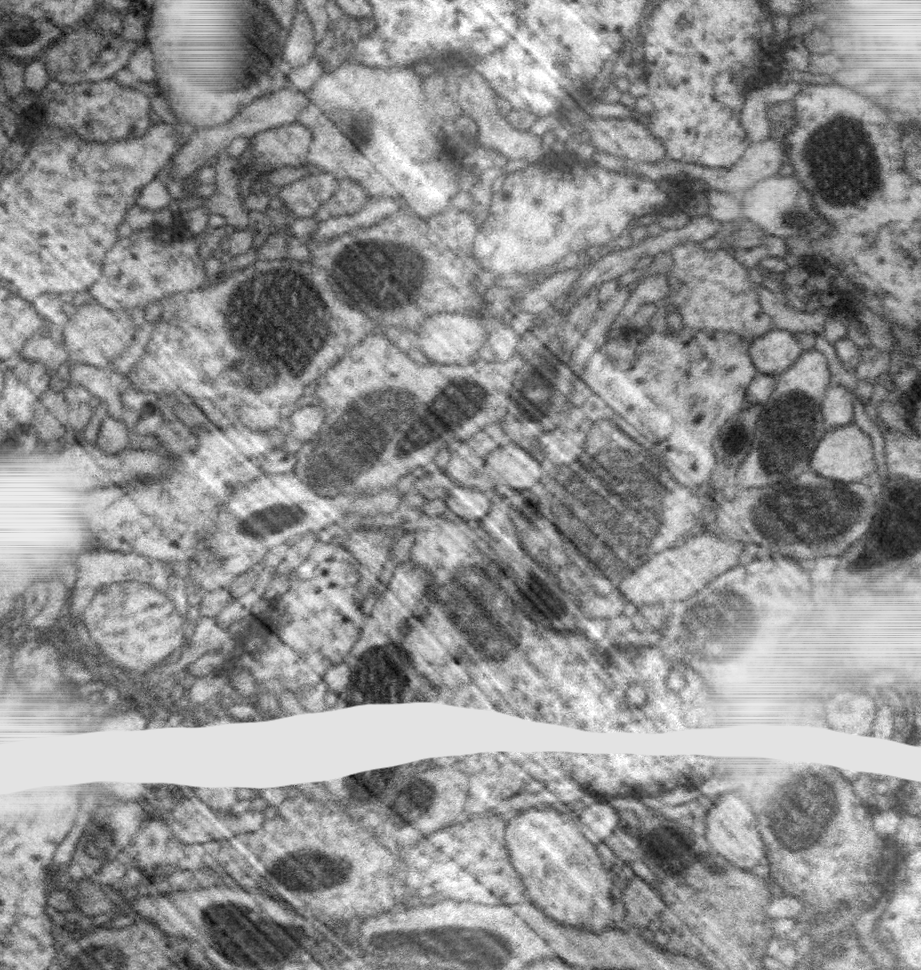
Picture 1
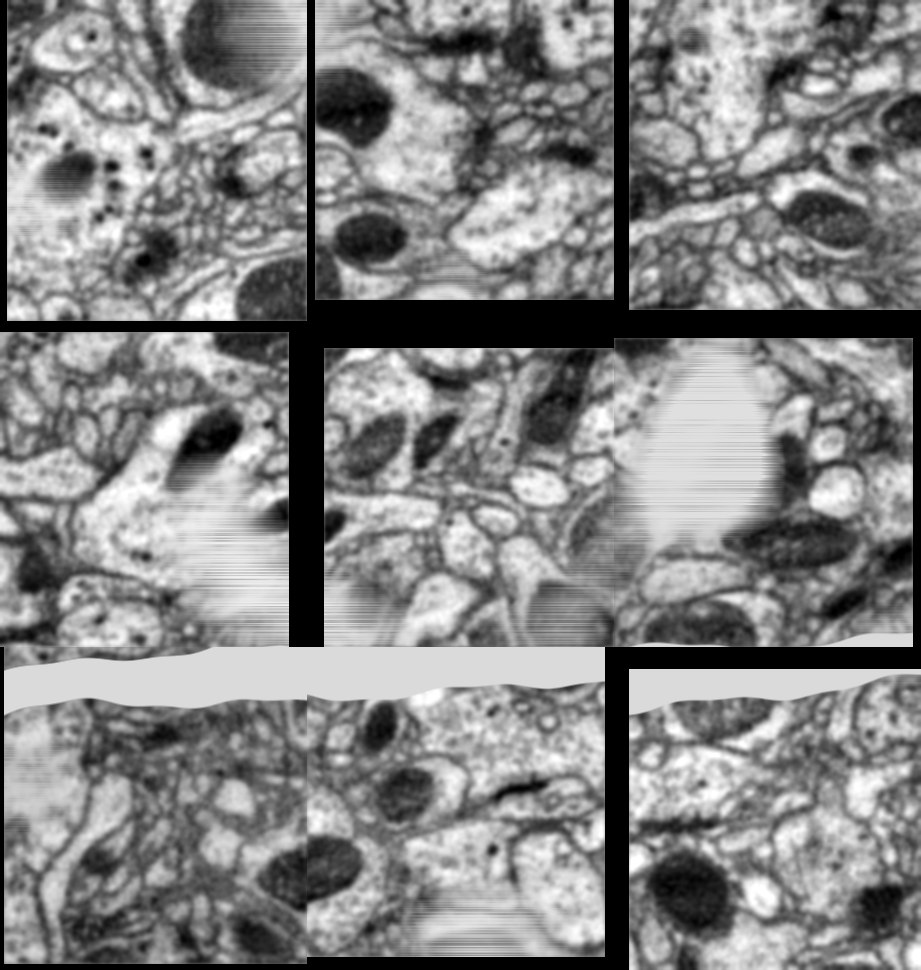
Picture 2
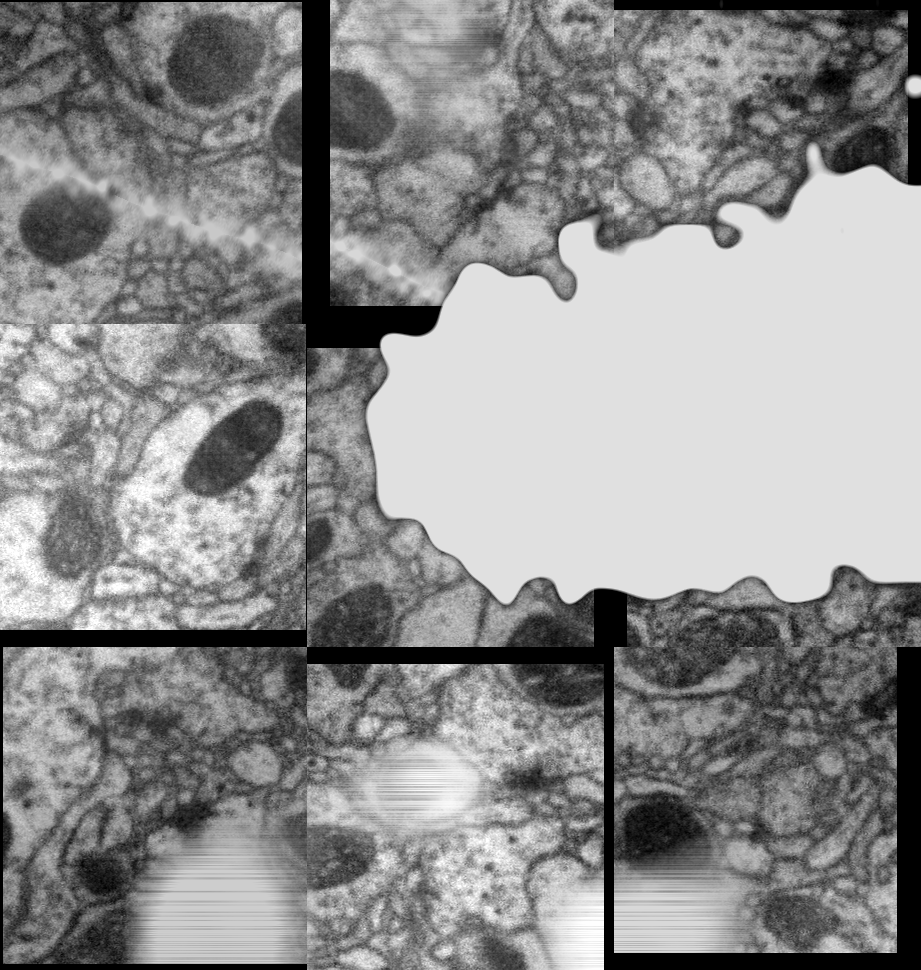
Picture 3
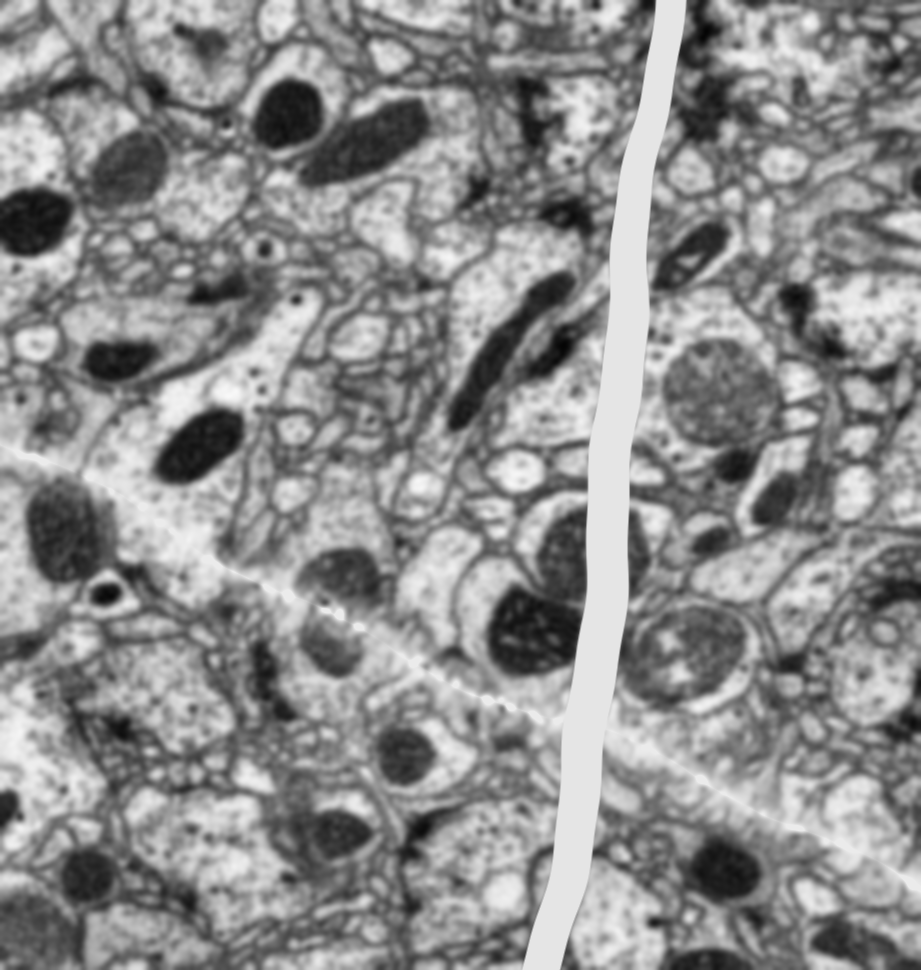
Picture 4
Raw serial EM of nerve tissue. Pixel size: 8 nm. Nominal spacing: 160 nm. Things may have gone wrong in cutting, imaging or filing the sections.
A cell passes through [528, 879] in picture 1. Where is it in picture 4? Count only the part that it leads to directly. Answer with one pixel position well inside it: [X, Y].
[617, 928]

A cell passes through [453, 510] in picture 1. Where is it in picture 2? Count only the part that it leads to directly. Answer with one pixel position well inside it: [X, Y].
[497, 521]

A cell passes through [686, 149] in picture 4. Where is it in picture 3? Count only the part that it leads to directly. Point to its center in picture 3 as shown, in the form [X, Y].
[643, 178]

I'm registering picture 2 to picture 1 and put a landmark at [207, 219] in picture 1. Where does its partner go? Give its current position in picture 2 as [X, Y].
[212, 212]

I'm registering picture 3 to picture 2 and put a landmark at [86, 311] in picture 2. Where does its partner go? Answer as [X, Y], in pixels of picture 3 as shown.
[90, 330]

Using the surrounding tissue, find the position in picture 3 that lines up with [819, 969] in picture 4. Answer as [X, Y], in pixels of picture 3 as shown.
[766, 946]

